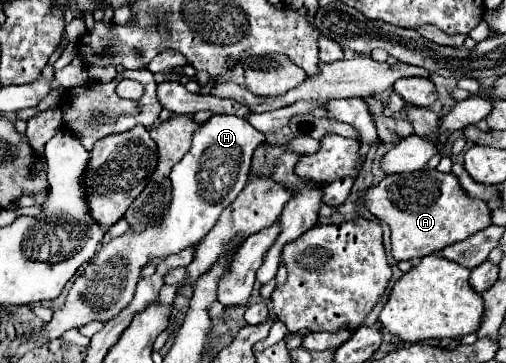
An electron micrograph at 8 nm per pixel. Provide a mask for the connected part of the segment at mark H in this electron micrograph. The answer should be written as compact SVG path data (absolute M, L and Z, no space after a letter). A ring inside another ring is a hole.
M212 114L206 122L202 122L192 136L192 148L170 174L172 202L162 220L140 234L126 232L124 236L114 238L102 246L96 258L88 262L84 274L74 280L64 308L56 310L52 320L40 332L16 336L18 344L60 338L66 330L80 328L90 320L108 322L122 308L126 308L134 296L136 282L140 280L140 268L150 258L164 258L200 242L204 234L208 234L208 230L216 224L222 210L236 200L236 196L248 184L250 158L262 140L264 136L238 116Z

